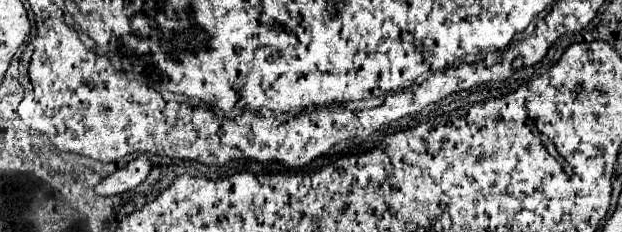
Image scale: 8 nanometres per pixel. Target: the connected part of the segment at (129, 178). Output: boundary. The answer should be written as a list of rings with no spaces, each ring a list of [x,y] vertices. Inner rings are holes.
[[[141,155],[141,157],[133,159],[133,161],[129,161],[129,165],[121,167],[115,173],[111,173],[109,177],[105,177],[95,187],[95,193],[97,195],[119,195],[123,191],[131,191],[139,183],[145,181],[149,171],[151,171],[151,161],[145,155]]]

